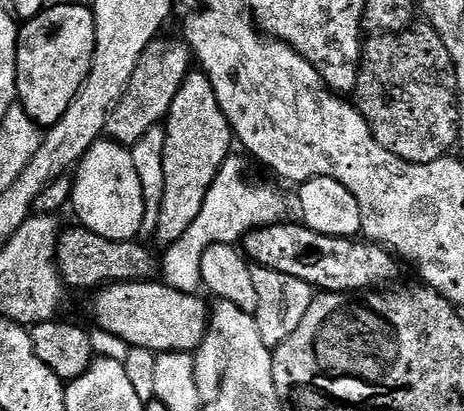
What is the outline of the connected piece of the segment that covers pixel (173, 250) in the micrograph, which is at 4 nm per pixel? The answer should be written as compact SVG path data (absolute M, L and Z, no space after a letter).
M237 154L230 155L223 162L215 182L211 182L211 190L207 190L207 199L203 202L203 210L199 210L199 218L191 222L187 234L183 234L179 242L164 249L165 257L160 257L159 272L169 287L183 294L200 293L203 288L201 263L208 248L216 244L236 245L244 241L249 233L280 224L286 219L285 204L281 201L280 194L273 188L252 188L245 177L244 168L245 164Z

